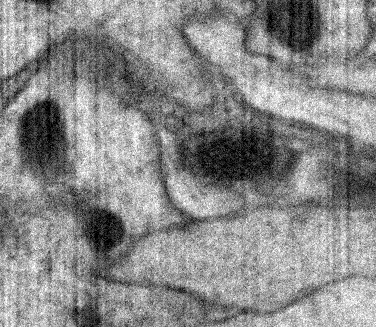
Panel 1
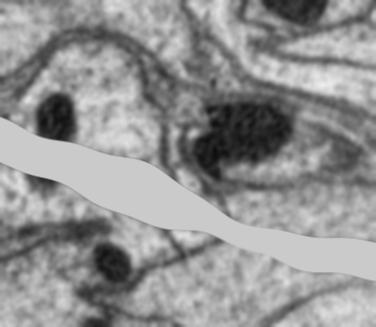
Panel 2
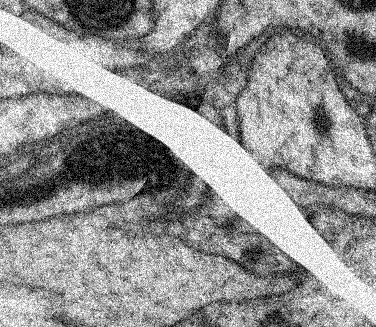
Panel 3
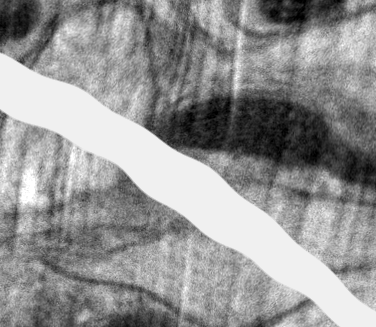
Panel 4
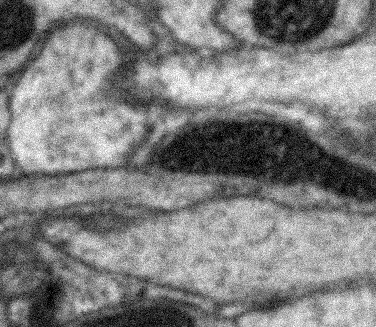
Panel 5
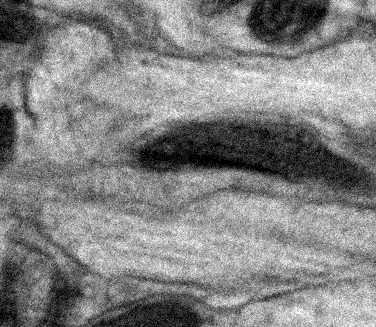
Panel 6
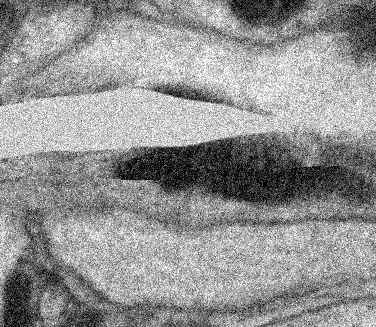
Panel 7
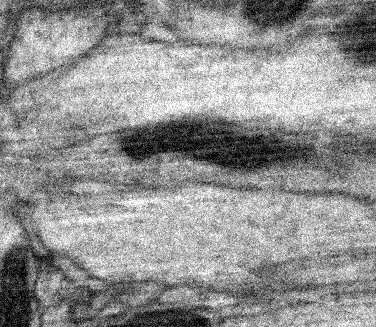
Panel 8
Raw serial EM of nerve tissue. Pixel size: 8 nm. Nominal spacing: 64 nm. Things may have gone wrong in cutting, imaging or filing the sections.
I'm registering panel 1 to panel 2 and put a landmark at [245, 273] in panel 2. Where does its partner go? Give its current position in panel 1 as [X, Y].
[259, 260]

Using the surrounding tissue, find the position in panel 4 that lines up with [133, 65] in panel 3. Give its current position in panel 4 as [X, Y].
[269, 61]

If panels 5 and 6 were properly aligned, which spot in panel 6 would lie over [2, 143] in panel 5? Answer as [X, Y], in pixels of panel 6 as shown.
[18, 144]

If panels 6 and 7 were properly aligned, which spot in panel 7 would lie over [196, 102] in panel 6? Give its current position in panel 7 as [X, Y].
[171, 67]

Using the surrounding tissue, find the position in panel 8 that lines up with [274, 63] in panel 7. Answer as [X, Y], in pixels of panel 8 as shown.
[281, 67]

